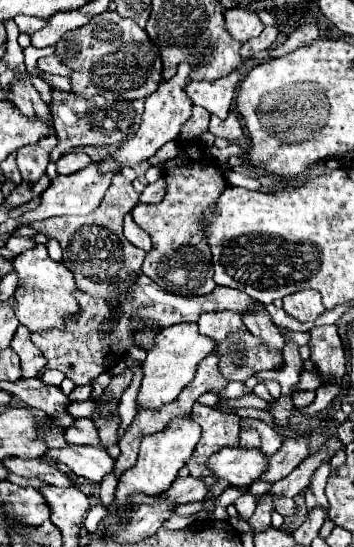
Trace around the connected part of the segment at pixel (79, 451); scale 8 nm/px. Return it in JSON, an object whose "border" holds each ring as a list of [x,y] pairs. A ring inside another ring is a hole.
{"border":[[[68,445],[66,449],[50,449],[46,451],[44,461],[60,461],[68,465],[72,473],[92,483],[100,483],[114,467],[114,459],[108,455],[106,447],[98,445]]]}

